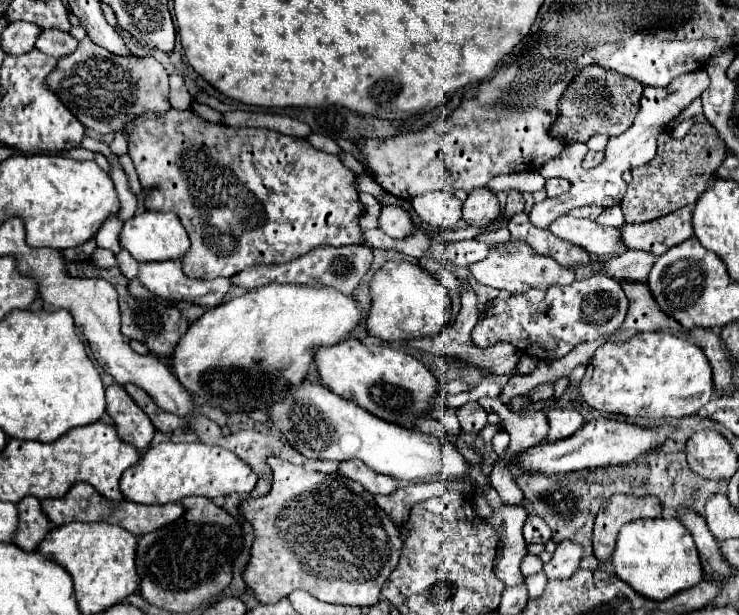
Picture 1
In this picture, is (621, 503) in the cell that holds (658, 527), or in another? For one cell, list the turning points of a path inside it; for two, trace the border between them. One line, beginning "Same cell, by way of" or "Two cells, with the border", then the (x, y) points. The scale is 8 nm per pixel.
Two cells, with the border (610, 559), (617, 544), (618, 534), (620, 533), (620, 530), (622, 529), (622, 526), (624, 526), (624, 524), (644, 518), (662, 517)

